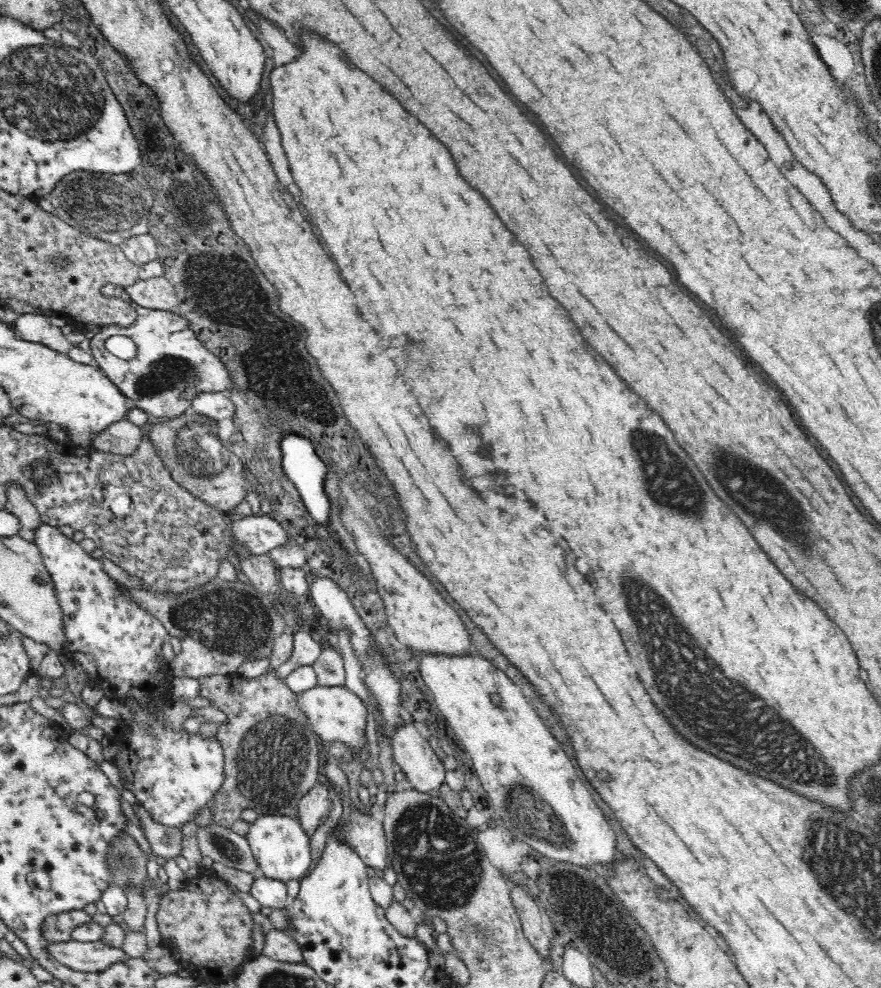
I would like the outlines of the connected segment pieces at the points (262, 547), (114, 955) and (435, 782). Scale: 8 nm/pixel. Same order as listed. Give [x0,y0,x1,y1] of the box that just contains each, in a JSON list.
[[228,514,287,556],[45,939,128,972],[393,715,445,793]]

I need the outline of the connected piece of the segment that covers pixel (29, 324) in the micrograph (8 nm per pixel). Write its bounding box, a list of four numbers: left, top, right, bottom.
[12,314,73,354]

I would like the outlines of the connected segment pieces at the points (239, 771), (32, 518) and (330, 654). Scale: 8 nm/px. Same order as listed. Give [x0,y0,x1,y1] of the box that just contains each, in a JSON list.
[[197,669,320,827],[5,483,43,530],[312,645,345,686]]

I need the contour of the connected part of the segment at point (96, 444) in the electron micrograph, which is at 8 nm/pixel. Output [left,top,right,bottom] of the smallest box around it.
[92,419,146,454]

